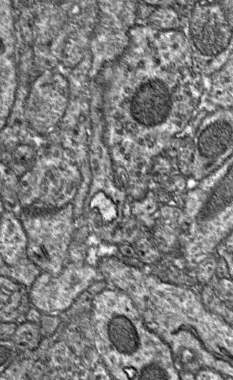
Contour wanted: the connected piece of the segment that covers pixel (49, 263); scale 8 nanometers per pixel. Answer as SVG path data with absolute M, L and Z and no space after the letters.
M67 203L60 209L50 212L28 212L16 209L27 235L26 257L35 263L42 272L59 275L68 261L68 247L73 234L73 204Z

